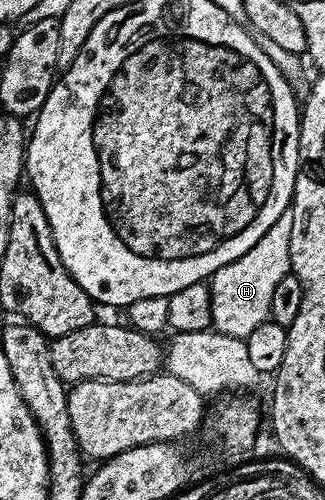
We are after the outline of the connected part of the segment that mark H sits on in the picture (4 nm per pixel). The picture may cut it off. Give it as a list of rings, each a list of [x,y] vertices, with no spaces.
[[[288,209],[261,239],[257,239],[257,243],[253,243],[253,247],[249,247],[249,251],[245,251],[245,255],[241,255],[241,259],[233,259],[233,263],[221,267],[209,278],[211,325],[215,331],[246,339],[250,333],[257,331],[257,327],[261,327],[263,321],[270,318],[273,291],[277,283],[281,283],[281,279],[285,279],[285,275],[291,272],[289,236],[292,234],[292,227],[293,213]]]

